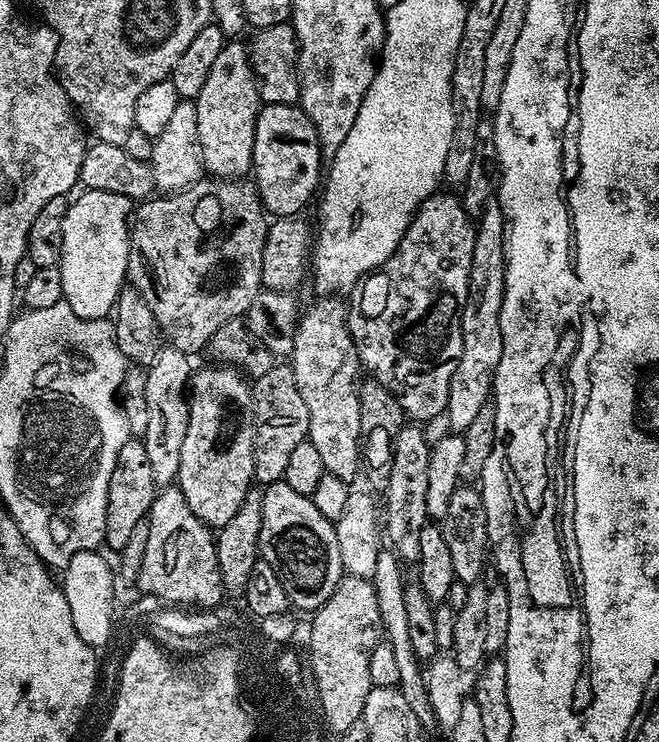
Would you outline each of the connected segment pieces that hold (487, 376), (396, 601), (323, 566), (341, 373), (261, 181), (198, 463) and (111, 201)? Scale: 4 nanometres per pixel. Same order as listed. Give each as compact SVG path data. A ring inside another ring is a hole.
M489 202L484 212L475 221L476 237L474 238L474 256L470 258L470 276L466 302L460 310L460 329L462 330L462 358L458 358L458 366L454 370L454 378L450 378L450 394L446 409L446 421L453 433L463 434L474 422L478 410L490 403L492 380L498 370L498 362L502 358L502 326L500 325L500 306L504 297L504 237L506 221L499 203Z
M381 550L378 554L378 562L374 562L374 574L370 578L374 590L378 594L378 614L380 626L387 643L394 646L394 659L398 666L398 687L402 698L410 702L410 710L419 718L421 725L428 726L433 723L432 707L424 681L424 671L421 661L414 654L414 646L410 646L410 629L406 619L406 604L404 602L405 577L400 577L401 561L395 552Z
M284 479L275 480L263 489L262 522L260 534L260 555L270 566L274 566L274 574L278 574L278 582L282 582L282 590L286 590L288 603L293 609L301 608L307 614L315 613L334 594L338 582L345 575L342 558L338 554L338 538L333 521L322 518L318 506L314 506L311 496L303 496L286 486Z
M331 294L329 296L321 296L308 309L303 309L302 315L298 320L298 327L296 330L296 337L294 338L294 346L292 347L292 355L290 357L290 367L294 374L294 382L298 382L298 394L302 394L302 399L306 401L308 407L309 422L308 422L308 441L313 444L318 450L318 455L322 457L322 466L324 471L334 474L338 478L347 480L349 482L355 481L354 478L362 469L362 437L360 434L360 394L357 388L358 379L356 380L356 372L361 371L360 359L356 354L356 347L352 341L352 335L348 333L348 310L345 301L339 300L340 296Z
M264 104L256 113L251 175L265 213L273 217L303 213L316 184L316 131L303 108L295 104Z
M212 366L195 373L190 380L188 413L190 422L186 426L186 438L182 441L182 466L178 477L178 487L186 498L190 510L203 524L219 530L238 514L238 508L249 488L253 487L254 454L252 453L252 425L250 419L250 388L245 377L231 366Z
M85 189L81 195L69 203L66 218L62 224L62 258L58 265L65 303L74 314L83 320L100 320L111 315L116 300L124 286L129 262L129 242L131 240L130 221L134 210L133 201L122 194L109 191Z

